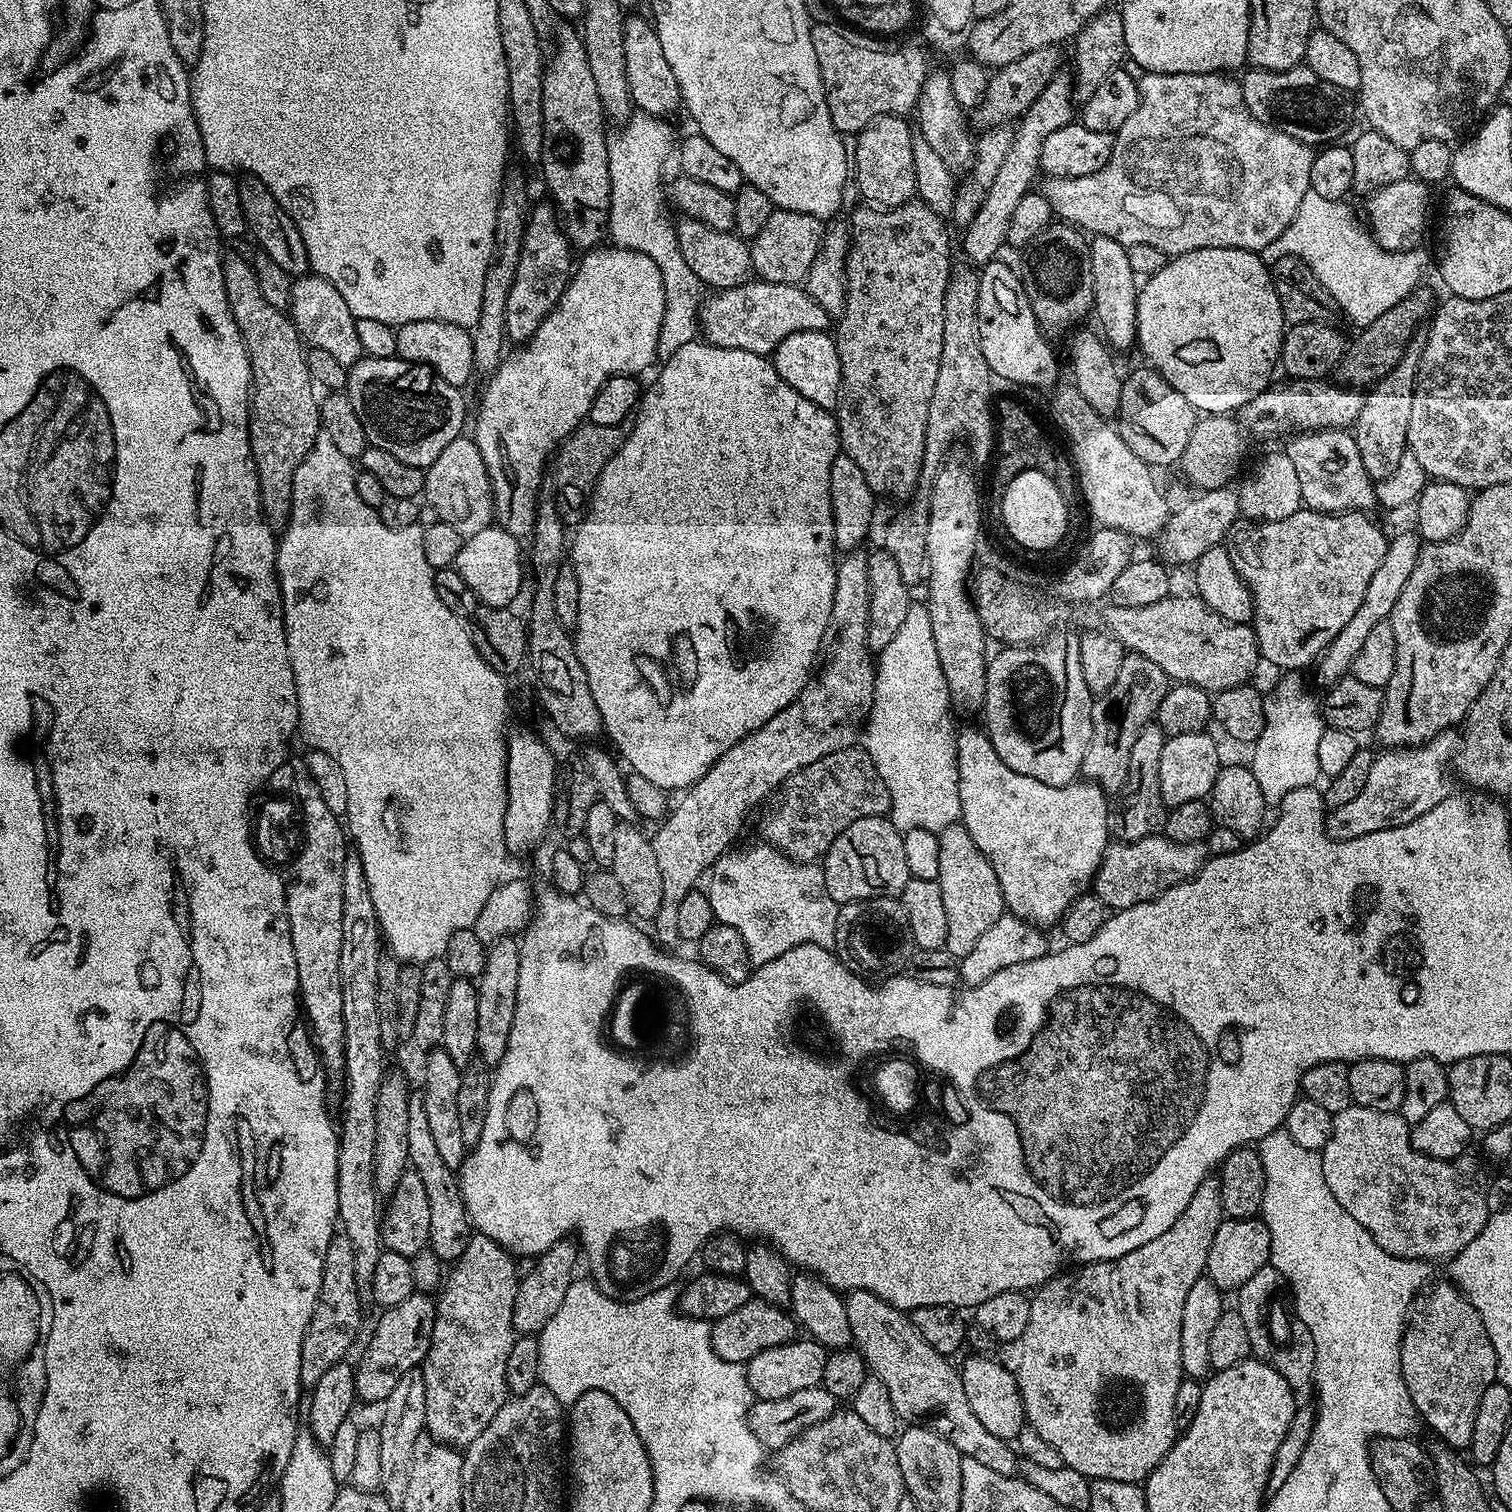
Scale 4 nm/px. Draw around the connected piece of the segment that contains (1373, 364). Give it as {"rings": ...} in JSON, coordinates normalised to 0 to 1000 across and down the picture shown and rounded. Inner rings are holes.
{"rings":[[[940,189],[936,190],[930,197],[927,197],[927,200],[925,200],[925,202],[919,202],[919,205],[917,205],[917,208],[914,208],[912,210],[909,210],[909,213],[901,215],[901,218],[897,219],[899,220],[897,221],[897,226],[895,228],[894,226],[890,229],[889,235],[886,237],[886,241],[882,247],[883,253],[890,257],[902,258],[909,254],[910,252],[913,251],[917,247],[919,247],[919,245],[922,245],[922,242],[925,242],[930,229],[934,225],[935,220],[937,219],[946,210],[948,206],[948,198],[947,201],[947,193],[944,189]]]}

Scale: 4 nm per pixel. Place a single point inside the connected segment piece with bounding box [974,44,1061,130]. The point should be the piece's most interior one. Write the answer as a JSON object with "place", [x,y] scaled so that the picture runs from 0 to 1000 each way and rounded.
{"place":[669,59]}

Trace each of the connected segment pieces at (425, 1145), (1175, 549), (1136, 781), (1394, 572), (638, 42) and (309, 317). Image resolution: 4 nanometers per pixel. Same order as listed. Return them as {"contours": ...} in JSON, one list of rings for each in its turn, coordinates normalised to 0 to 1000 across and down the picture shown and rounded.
{"contours":[[[[278,724],[271,724],[271,740],[270,740],[270,757],[271,763],[270,769],[272,774],[279,779],[282,784],[282,790],[284,792],[284,819],[283,825],[292,835],[301,835],[308,827],[311,819],[313,816],[312,808],[310,806],[310,801],[307,797],[307,793],[304,789],[304,778],[290,763],[284,750],[284,741],[282,740],[282,731],[280,726]]],[[[813,321],[804,323],[800,325],[794,325],[791,327],[789,331],[784,331],[778,339],[777,337],[773,341],[772,347],[766,355],[768,365],[767,367],[773,374],[790,374],[791,370],[795,369],[795,366],[798,366],[798,364],[800,364],[804,360],[808,359],[814,353],[818,346],[817,343],[819,343],[820,341],[819,327],[817,322]]],[[[763,478],[757,480],[755,485],[753,485],[750,493],[747,495],[745,517],[739,524],[741,532],[739,534],[737,532],[737,534],[737,553],[739,556],[755,556],[769,551],[772,534],[769,528],[769,520],[766,520],[766,504],[769,504],[769,493],[771,489],[767,479]]],[[[934,351],[926,352],[923,355],[921,354],[919,356],[917,366],[914,372],[911,372],[911,377],[909,377],[909,382],[906,382],[903,396],[901,396],[901,401],[898,401],[896,409],[893,409],[893,411],[890,411],[890,414],[885,417],[885,422],[882,422],[882,425],[880,425],[870,437],[869,442],[870,442],[872,452],[880,454],[886,451],[888,447],[894,445],[896,435],[898,435],[898,430],[901,430],[903,422],[906,420],[906,417],[909,417],[911,411],[920,408],[922,401],[925,398],[925,393],[927,393],[927,388],[930,388],[933,380],[935,380],[935,374],[939,368],[940,362],[940,358],[938,354]]],[[[416,10],[413,14],[411,33],[414,33],[414,54],[417,54],[418,67],[423,73],[442,78],[444,74],[449,75],[451,71],[448,52],[446,52],[446,46],[443,41],[440,41],[440,36],[438,33],[438,28],[435,28],[433,18],[427,13]]],[[[202,181],[194,185],[192,211],[206,230],[216,231],[216,234],[224,237],[224,239],[232,242],[241,235],[239,226],[237,226],[236,211],[233,208],[231,202],[229,202],[229,197],[226,197],[226,194],[224,194],[216,184]]]]}

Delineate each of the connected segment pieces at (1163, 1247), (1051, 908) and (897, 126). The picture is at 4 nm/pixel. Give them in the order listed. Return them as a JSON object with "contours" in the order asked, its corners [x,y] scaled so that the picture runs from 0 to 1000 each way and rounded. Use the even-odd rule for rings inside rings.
{"contours":[[[[798,780],[795,784],[792,784],[792,787],[790,787],[790,792],[787,792],[787,798],[782,800],[782,806],[779,806],[779,808],[776,808],[776,811],[774,811],[771,816],[766,816],[766,819],[758,821],[758,824],[753,824],[753,827],[747,827],[747,829],[742,829],[742,832],[739,833],[726,833],[724,836],[699,843],[685,853],[682,858],[681,875],[679,876],[679,880],[676,880],[673,886],[667,886],[663,890],[664,895],[661,895],[660,899],[665,906],[668,906],[673,917],[679,941],[684,946],[687,946],[687,948],[689,948],[689,951],[692,951],[692,954],[694,954],[694,956],[700,959],[700,962],[702,962],[704,970],[714,973],[722,979],[739,979],[751,981],[759,979],[759,976],[778,954],[779,945],[776,922],[779,922],[780,913],[784,912],[782,906],[782,864],[784,864],[784,856],[790,851],[790,848],[792,848],[792,845],[797,843],[800,821],[803,821],[803,816],[806,816],[806,811],[810,806],[807,794],[806,780]]],[[[636,481],[632,485],[638,548],[644,554],[644,560],[652,565],[655,573],[657,573],[660,586],[663,586],[665,601],[679,611],[698,612],[704,608],[704,603],[723,587],[725,576],[734,558],[733,527],[725,519],[710,517],[700,521],[692,520],[692,517],[684,517],[684,515],[679,515],[679,512],[671,512],[671,509],[660,501],[660,496],[657,496],[653,483],[646,481]]],[[[581,77],[572,85],[565,88],[566,99],[562,101],[562,111],[565,114],[565,122],[572,130],[572,133],[584,138],[600,135],[606,130],[604,120],[604,87],[601,86],[601,80],[597,77]]]]}

